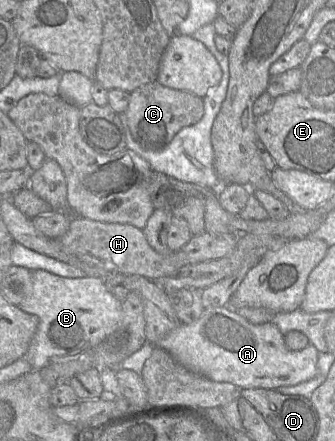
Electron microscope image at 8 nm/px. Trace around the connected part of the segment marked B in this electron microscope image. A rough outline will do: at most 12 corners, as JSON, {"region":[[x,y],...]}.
{"region":[[32,271],[32,369],[92,350],[122,319],[102,278]]}

